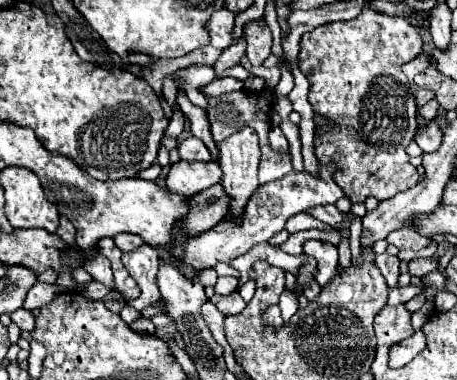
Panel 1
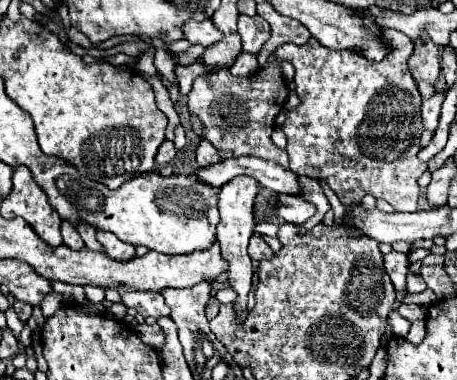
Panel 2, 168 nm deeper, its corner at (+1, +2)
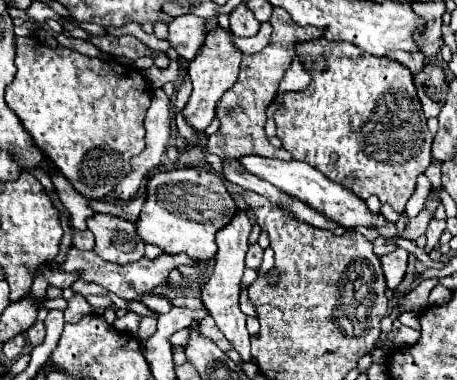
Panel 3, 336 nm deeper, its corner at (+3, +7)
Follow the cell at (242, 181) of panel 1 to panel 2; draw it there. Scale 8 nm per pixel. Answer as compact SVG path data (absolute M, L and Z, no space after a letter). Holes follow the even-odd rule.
M236 177L230 183L226 183L220 189L220 225L218 225L218 243L220 243L220 251L222 257L228 261L228 285L236 291L238 299L234 301L234 311L236 311L236 319L244 321L246 317L246 301L248 301L248 291L252 285L252 261L248 257L248 241L254 235L254 199L258 193L258 181L252 177Z

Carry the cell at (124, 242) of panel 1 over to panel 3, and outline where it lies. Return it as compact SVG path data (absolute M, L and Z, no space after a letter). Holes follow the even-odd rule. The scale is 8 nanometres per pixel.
M94 214L88 218L88 230L96 236L94 252L108 262L128 264L144 256L144 242L138 240L128 220L110 214Z

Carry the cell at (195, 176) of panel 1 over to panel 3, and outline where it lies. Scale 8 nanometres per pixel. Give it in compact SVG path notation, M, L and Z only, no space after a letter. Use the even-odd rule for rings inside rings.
M242 156L240 158L240 164L244 170L248 170L250 174L274 184L276 188L280 188L282 192L298 198L300 202L304 202L306 206L310 206L312 210L324 214L326 218L342 224L344 228L358 228L358 226L366 226L366 228L382 228L388 224L388 220L380 214L380 212L372 212L366 202L356 196L354 192L342 188L340 184L328 180L322 172L318 172L314 166L306 164L306 162L296 162L296 160L290 160L290 162L284 162L284 160L270 160L266 156Z

